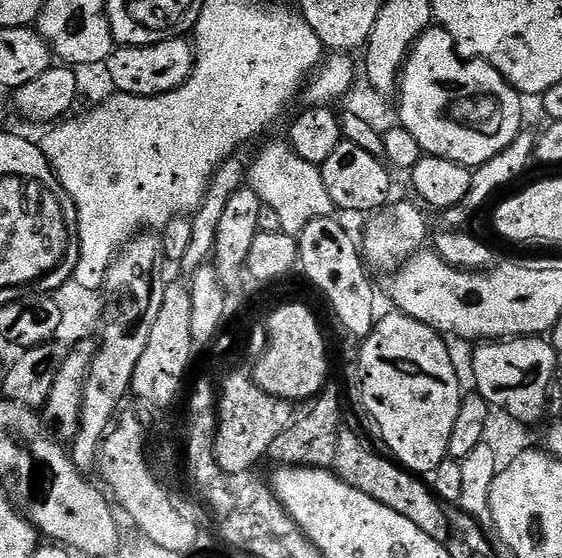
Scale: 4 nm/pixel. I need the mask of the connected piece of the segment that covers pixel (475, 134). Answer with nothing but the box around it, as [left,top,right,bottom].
[397,25,524,169]

